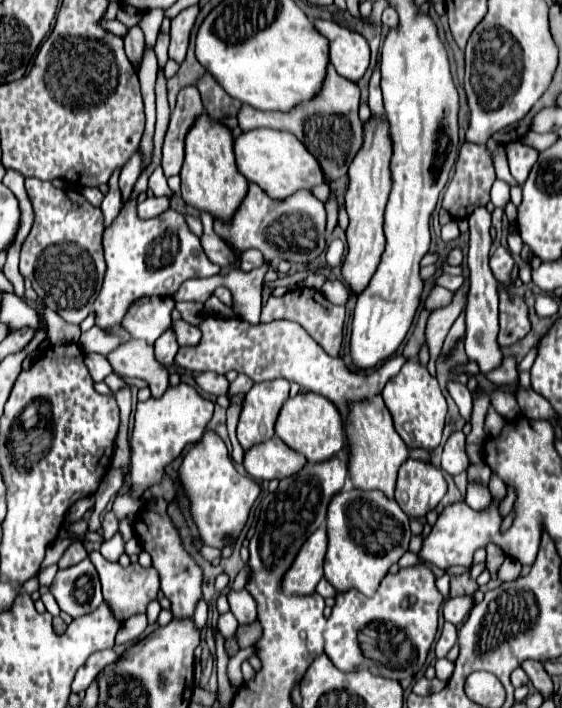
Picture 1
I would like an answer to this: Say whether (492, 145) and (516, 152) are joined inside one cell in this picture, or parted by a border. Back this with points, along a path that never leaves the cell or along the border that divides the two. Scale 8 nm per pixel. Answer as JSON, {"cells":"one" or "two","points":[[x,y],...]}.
{"cells":"two","points":[[504,145],[507,153],[509,170],[511,170],[511,176],[515,178],[517,184],[519,185]]}

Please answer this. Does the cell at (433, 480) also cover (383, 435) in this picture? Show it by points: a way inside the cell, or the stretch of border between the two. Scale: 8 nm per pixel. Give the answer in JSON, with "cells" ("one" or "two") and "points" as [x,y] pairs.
{"cells":"two","points":[[394,499],[399,468],[403,465],[403,462],[406,462],[410,458]]}

